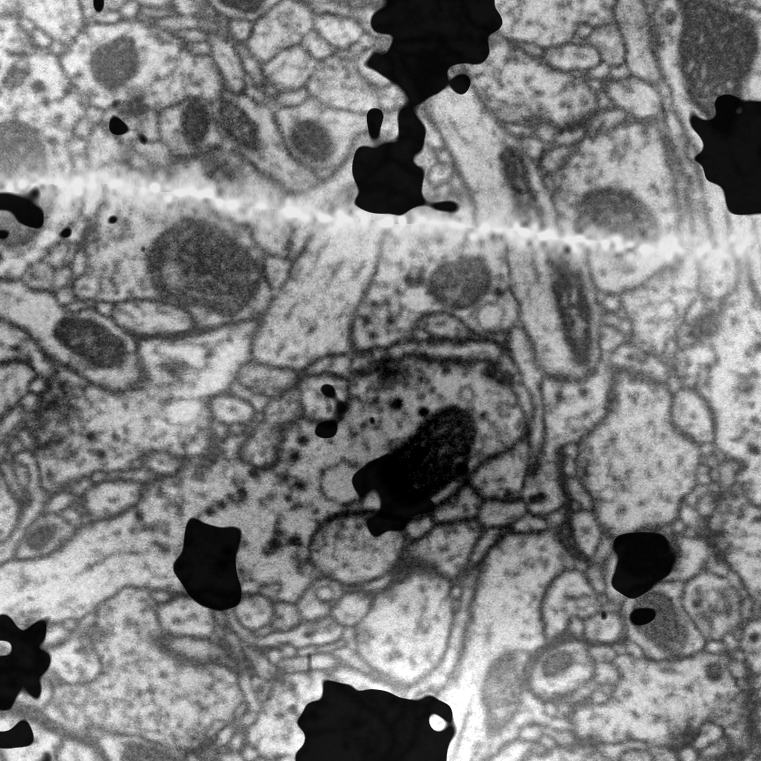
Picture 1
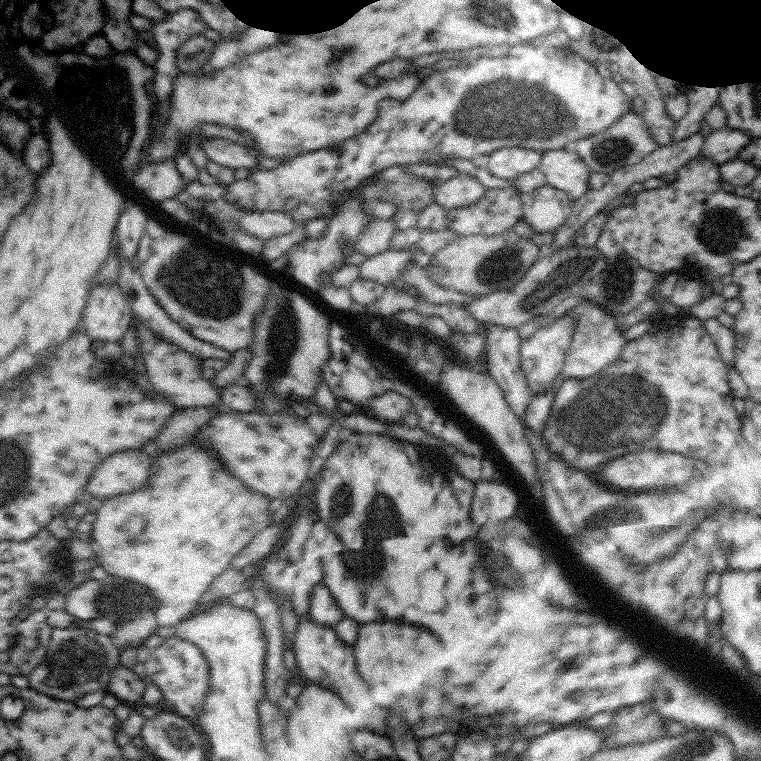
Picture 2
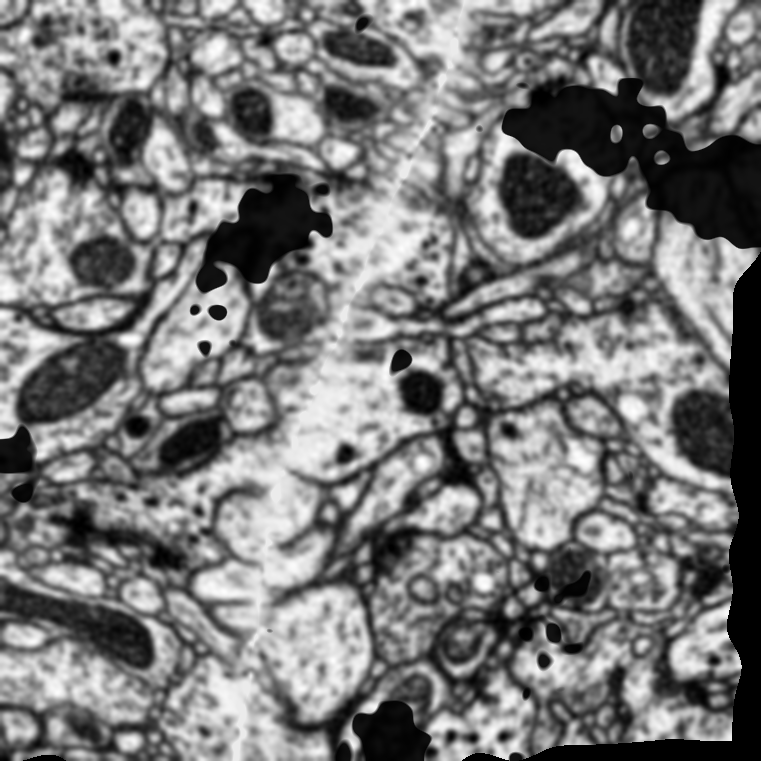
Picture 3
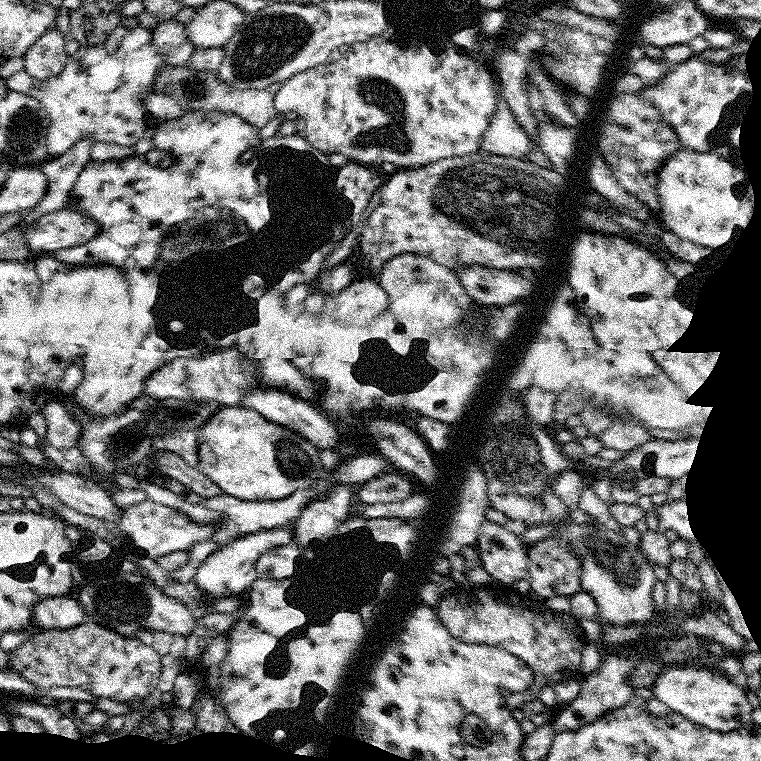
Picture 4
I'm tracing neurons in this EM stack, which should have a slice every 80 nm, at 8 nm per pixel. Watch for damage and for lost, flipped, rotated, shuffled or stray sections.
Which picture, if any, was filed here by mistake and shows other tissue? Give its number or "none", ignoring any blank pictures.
none

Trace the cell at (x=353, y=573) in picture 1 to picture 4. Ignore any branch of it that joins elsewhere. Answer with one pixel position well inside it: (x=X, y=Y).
(x=249, y=458)

